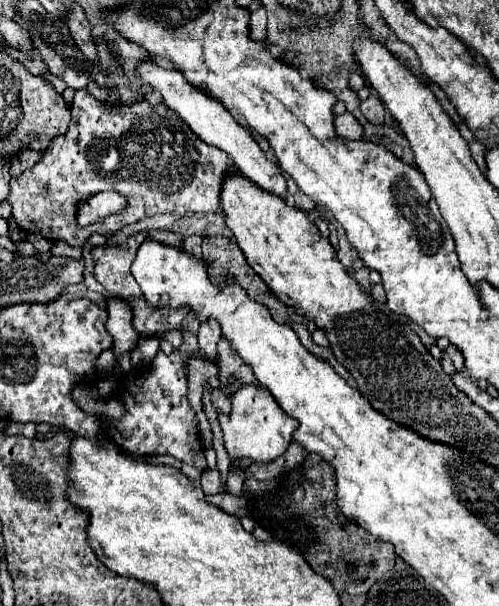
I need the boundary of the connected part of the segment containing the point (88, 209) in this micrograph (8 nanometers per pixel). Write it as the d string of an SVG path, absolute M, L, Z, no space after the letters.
M98 192L78 208L78 224L88 226L88 224L92 224L96 220L102 220L102 218L110 216L112 212L122 210L122 208L124 208L122 194Z

